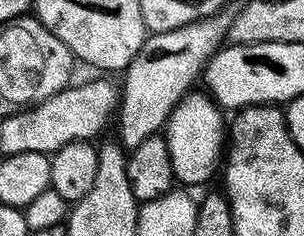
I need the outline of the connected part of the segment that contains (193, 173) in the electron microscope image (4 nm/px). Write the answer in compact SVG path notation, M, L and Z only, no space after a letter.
M194 93L181 98L164 127L173 177L185 187L198 186L210 179L215 170L217 173L226 144L226 120L224 122L222 118L223 111L205 93Z

